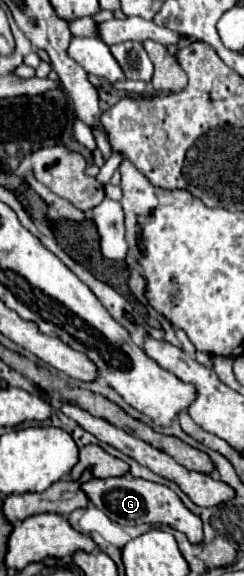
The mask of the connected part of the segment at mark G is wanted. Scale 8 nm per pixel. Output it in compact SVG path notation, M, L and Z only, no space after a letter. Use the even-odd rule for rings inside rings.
M122 475L122 477L108 477L108 479L90 479L88 483L82 485L88 501L110 513L110 519L118 525L142 525L142 523L164 523L170 525L176 531L182 531L192 545L198 545L202 537L202 521L194 513L190 513L180 497L166 485L150 483L144 479L136 479L132 475Z

